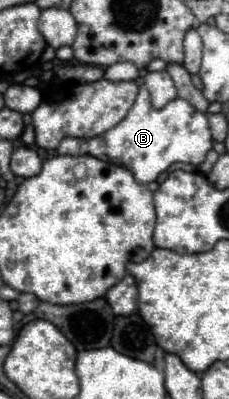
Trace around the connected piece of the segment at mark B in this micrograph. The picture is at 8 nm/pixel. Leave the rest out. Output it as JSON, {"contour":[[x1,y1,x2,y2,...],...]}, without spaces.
{"contour":[[145,86,139,88,137,100,131,106,129,114,123,122,119,122,115,128,107,130,105,134,91,138,91,140,79,140,79,138,65,138,57,152,69,154,69,156,81,156,89,154,119,166,125,166,133,172,135,180,141,184,155,182,161,172,165,172,173,162,183,162,191,166,199,166,205,160,205,154,211,150,211,130,207,122,207,114,197,112,189,102,175,98,165,108,153,110,149,102,149,92]]}

